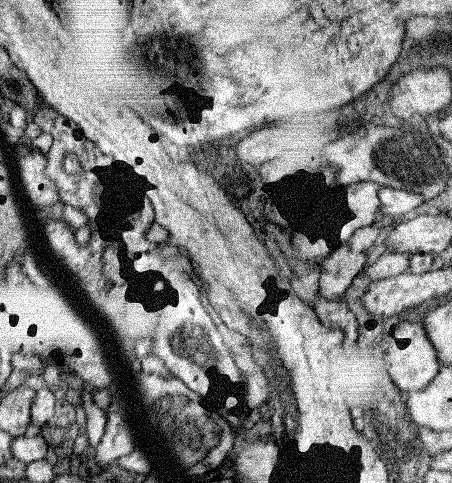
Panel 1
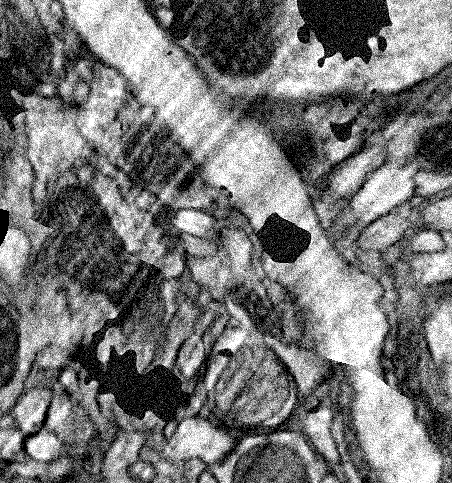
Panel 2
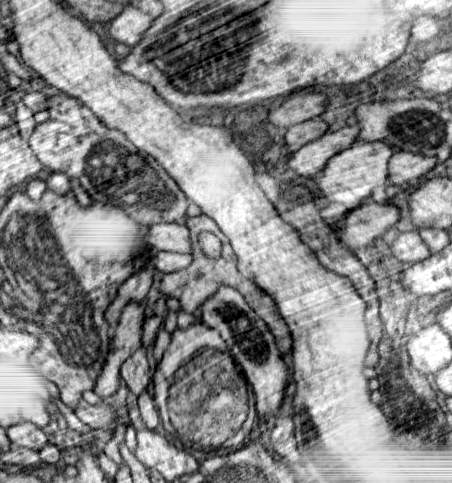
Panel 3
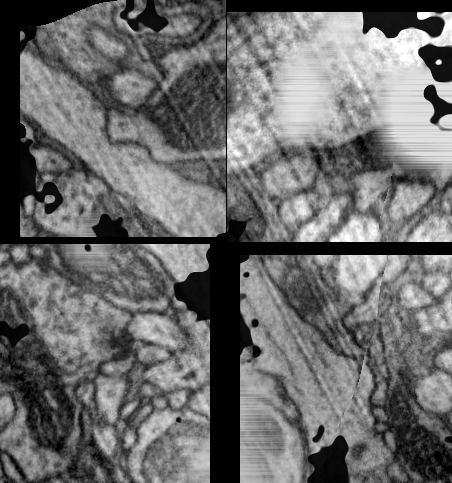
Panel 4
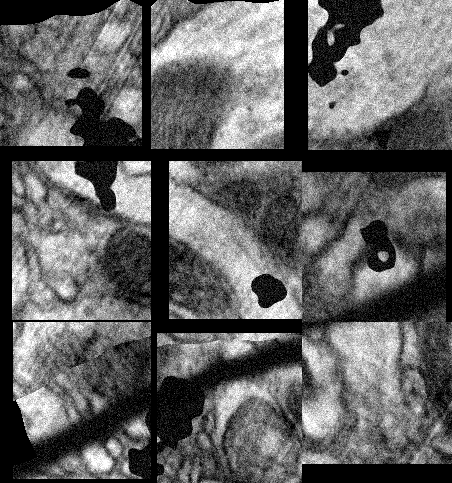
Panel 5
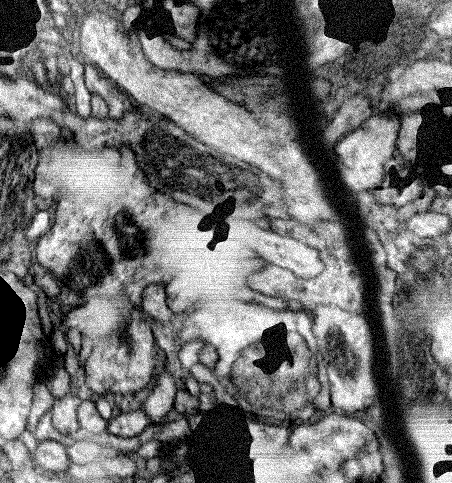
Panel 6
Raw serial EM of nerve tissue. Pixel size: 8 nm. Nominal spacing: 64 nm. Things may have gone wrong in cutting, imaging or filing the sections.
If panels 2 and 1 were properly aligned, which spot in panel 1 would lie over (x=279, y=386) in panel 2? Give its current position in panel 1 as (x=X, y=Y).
(x=207, y=432)

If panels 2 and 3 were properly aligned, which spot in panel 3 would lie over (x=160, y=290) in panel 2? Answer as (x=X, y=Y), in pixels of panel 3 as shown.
(x=91, y=321)

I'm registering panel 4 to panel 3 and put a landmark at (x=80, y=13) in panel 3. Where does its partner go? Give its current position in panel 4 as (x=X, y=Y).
(x=67, y=63)

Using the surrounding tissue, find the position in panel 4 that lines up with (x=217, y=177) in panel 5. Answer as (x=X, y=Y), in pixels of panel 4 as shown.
(x=198, y=156)

